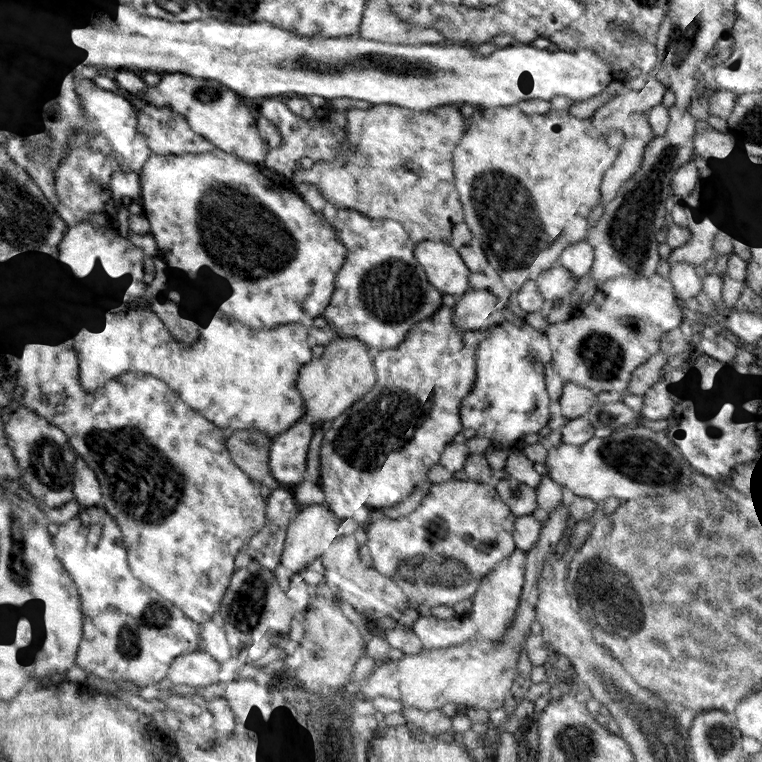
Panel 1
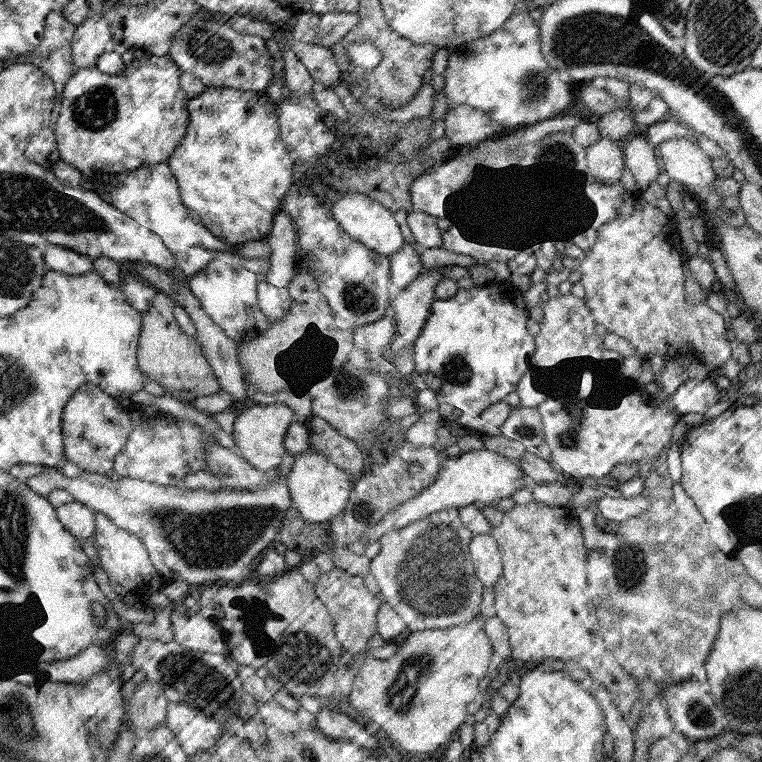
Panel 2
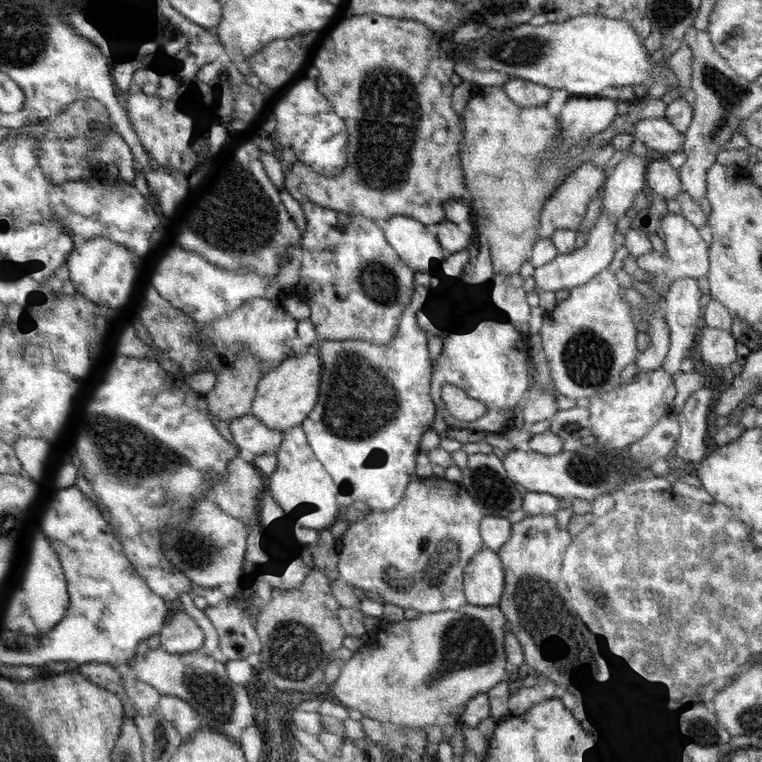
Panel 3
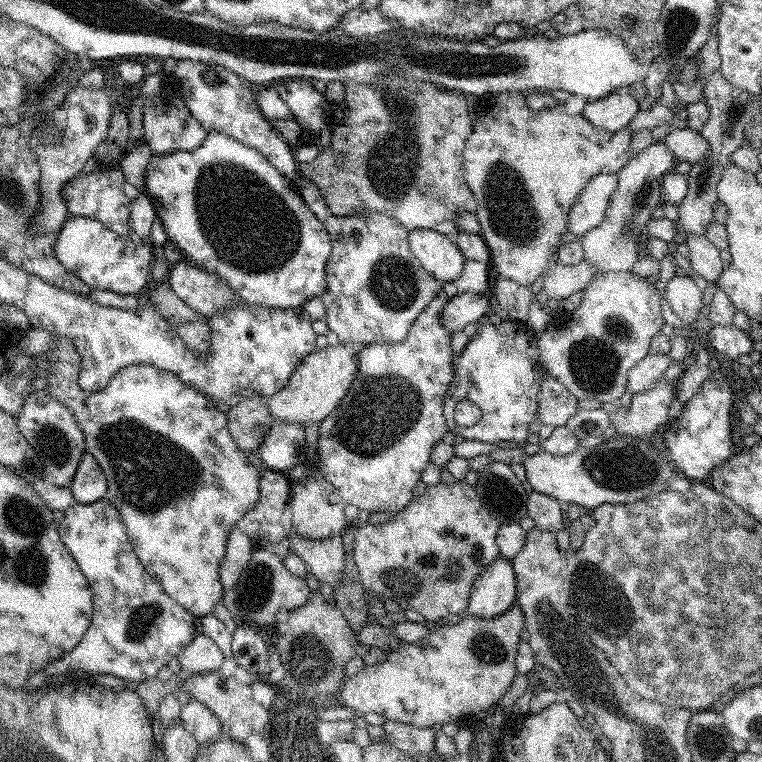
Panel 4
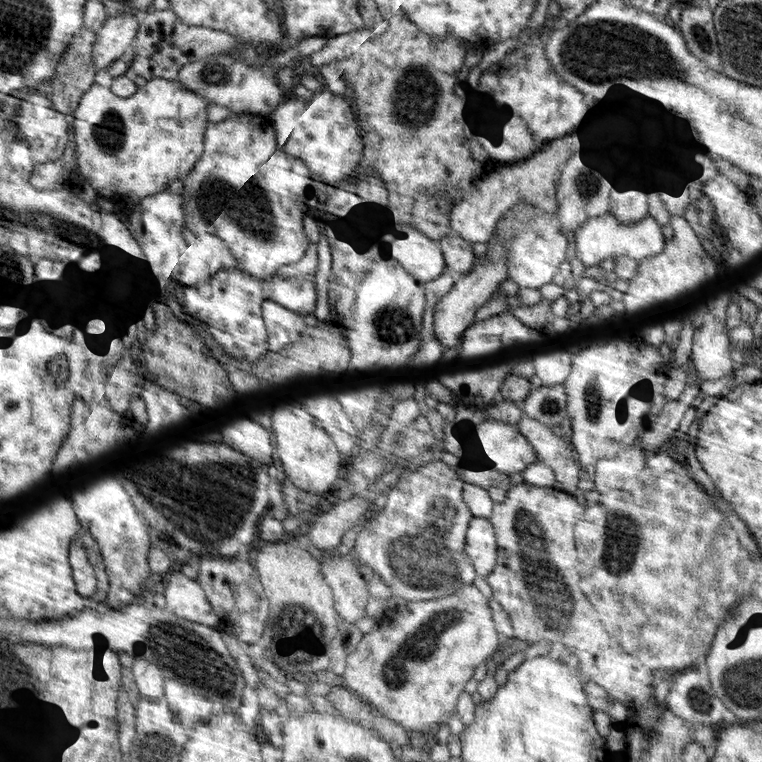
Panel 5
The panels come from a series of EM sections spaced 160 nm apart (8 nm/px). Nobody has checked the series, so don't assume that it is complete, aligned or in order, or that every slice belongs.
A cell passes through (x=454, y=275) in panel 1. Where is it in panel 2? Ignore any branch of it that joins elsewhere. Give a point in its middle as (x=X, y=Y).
(x=363, y=218)

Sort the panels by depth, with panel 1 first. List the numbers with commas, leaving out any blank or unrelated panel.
1, 4, 3, 5, 2

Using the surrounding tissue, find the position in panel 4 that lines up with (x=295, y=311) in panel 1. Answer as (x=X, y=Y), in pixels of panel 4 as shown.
(x=301, y=302)

